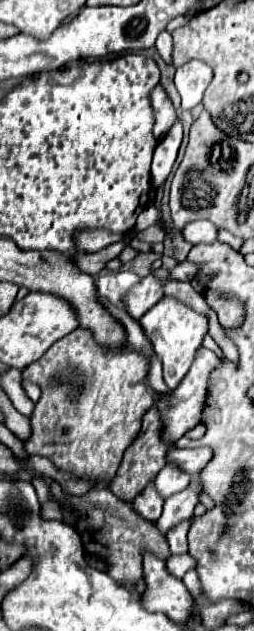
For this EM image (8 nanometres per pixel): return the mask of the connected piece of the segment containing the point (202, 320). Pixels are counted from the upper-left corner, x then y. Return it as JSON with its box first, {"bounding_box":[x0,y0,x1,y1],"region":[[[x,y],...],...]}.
{"bounding_box":[139,298,207,388],"region":[[[161,298],[159,304],[155,304],[149,312],[145,312],[139,318],[139,324],[145,332],[145,336],[151,340],[155,354],[163,362],[163,380],[169,388],[177,388],[185,372],[189,370],[193,362],[195,350],[201,346],[201,340],[207,332],[207,318],[203,314],[193,312],[187,304],[175,300],[175,298]]]}

